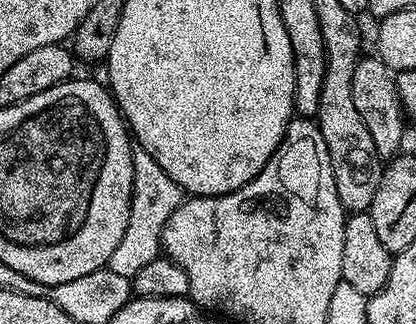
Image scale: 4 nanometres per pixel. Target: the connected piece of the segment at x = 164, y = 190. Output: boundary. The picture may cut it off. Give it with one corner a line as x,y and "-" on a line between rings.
140,146
134,147
132,158
132,206
128,216
127,231
111,254
108,267
115,274
132,279
141,268
162,255
161,235
167,218
181,205
183,190

